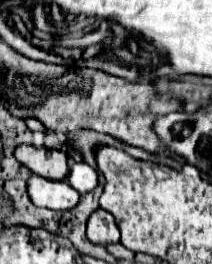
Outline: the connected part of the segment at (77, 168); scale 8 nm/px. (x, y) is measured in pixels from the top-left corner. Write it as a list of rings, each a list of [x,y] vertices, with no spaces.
[[[84,162],[72,164],[70,174],[68,174],[68,182],[74,190],[78,190],[80,194],[86,194],[98,186],[98,172]]]

